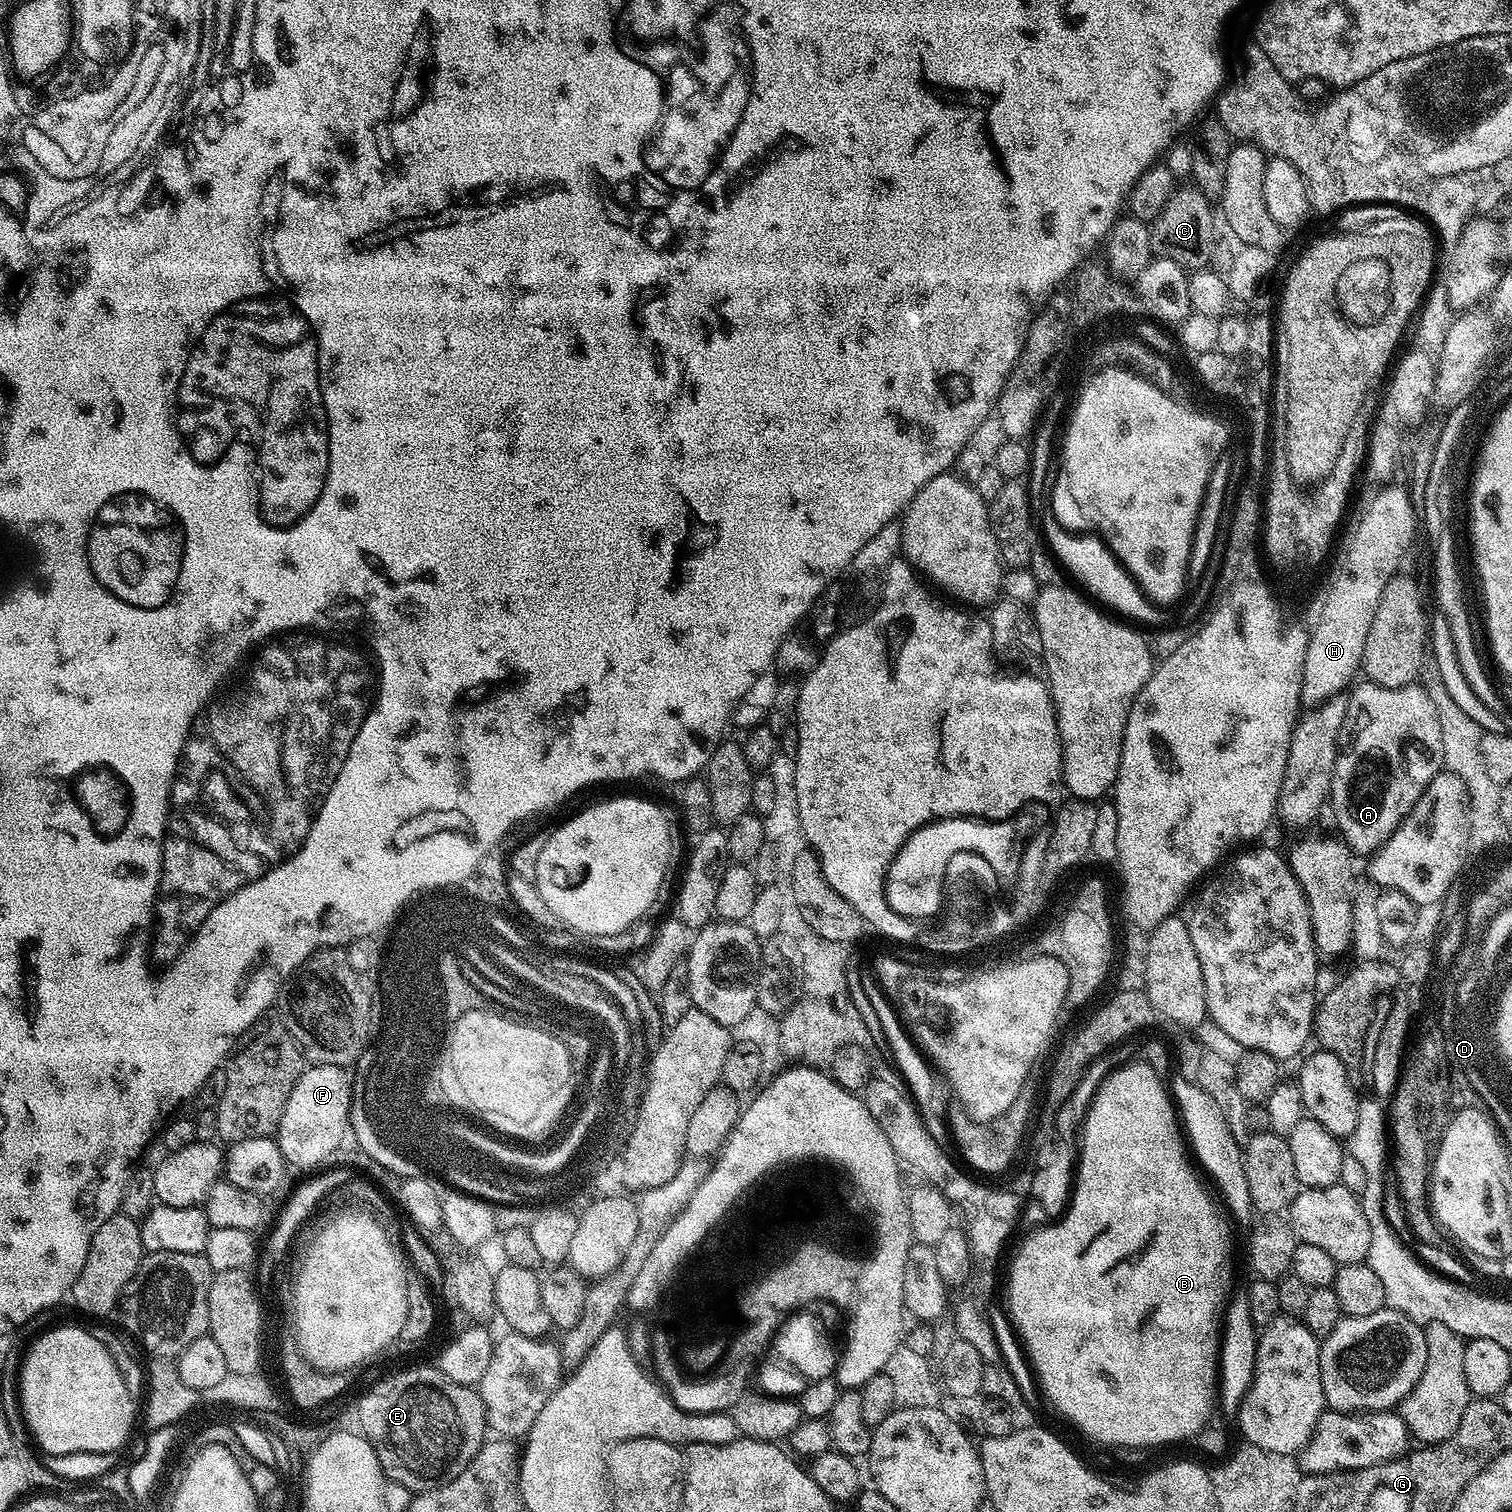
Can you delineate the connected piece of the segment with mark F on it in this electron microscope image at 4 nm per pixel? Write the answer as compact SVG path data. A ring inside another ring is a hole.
M314 1064L298 1078L286 1106L282 1110L280 1126L274 1139L280 1145L285 1165L300 1170L306 1164L314 1164L321 1157L333 1159L337 1155L344 1135L350 1132L349 1116L352 1104L352 1082L343 1067L334 1064Z

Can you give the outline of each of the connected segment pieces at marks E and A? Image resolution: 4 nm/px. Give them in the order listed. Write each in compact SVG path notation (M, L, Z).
M439 1367L404 1368L376 1385L369 1387L362 1403L355 1405L354 1412L360 1419L359 1431L372 1444L378 1454L385 1477L406 1486L412 1493L428 1492L442 1486L462 1470L478 1454L486 1442L487 1419L484 1416L483 1400L475 1387L458 1382L450 1382L440 1372Z
M1371 682L1363 683L1357 683L1348 696L1348 709L1334 762L1330 812L1332 808L1344 843L1353 853L1360 855L1361 852L1368 858L1384 847L1418 798L1422 798L1426 786L1430 786L1432 779L1444 768L1444 762L1438 714L1423 686L1413 683L1404 688L1386 689Z

